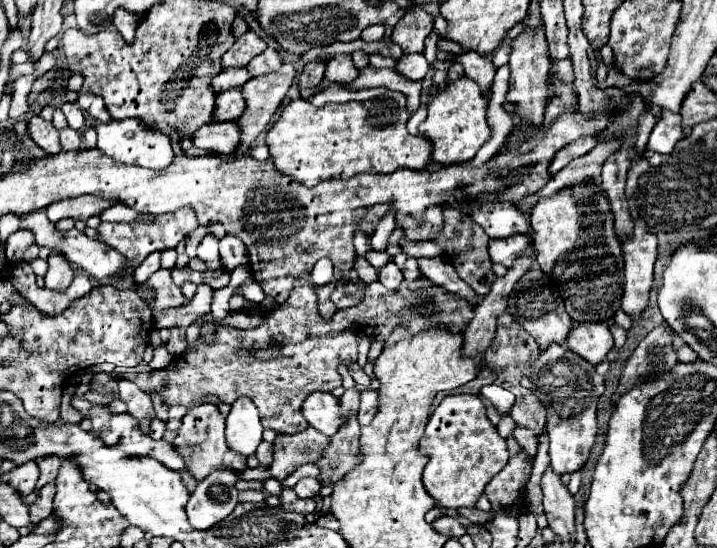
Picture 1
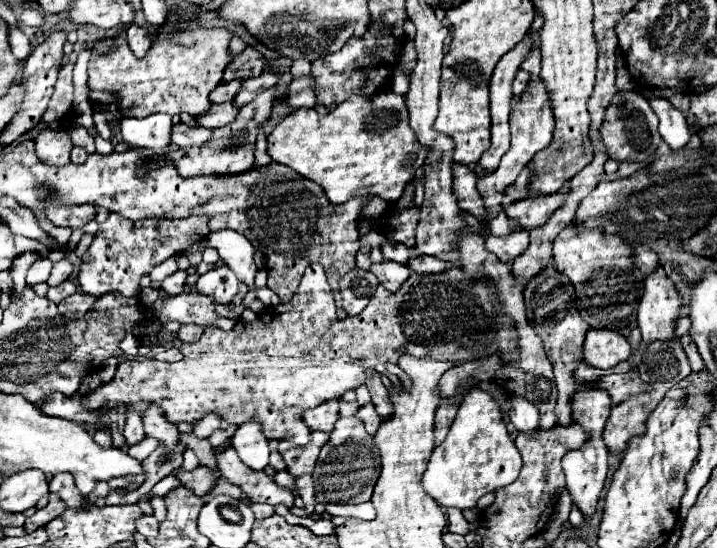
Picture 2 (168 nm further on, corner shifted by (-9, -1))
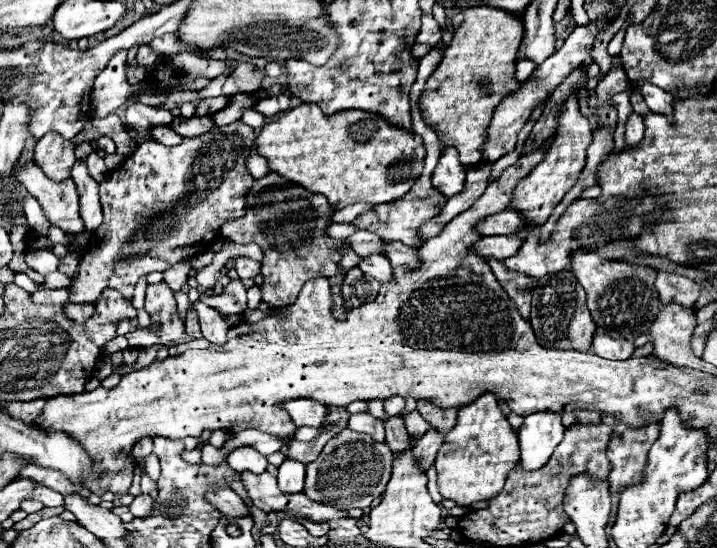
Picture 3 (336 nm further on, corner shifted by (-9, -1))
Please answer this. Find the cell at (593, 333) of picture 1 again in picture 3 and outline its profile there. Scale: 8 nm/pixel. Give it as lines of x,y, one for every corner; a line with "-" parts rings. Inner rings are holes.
595,335
591,349
593,349
593,353
597,353
599,357
605,357
605,359
629,359
635,351
635,345
627,339
613,339
609,335

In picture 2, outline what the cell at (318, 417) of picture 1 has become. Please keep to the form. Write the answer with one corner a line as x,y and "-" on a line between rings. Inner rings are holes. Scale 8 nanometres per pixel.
329,399
327,403
321,403
319,407
315,407
315,409
311,409
311,411
305,411
305,413
303,413
303,421
305,421
311,429
331,433
331,431
333,431
333,425
335,425
337,419
339,419
339,405
341,405
339,399

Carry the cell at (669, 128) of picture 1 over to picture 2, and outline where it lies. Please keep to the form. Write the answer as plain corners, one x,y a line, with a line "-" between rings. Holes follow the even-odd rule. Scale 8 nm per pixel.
649,95
647,97
651,103
651,109
655,111
655,115
659,117
659,133
663,137
663,141
673,149
683,149
691,137
691,129
687,127
685,115
675,109
667,99
663,97
655,97

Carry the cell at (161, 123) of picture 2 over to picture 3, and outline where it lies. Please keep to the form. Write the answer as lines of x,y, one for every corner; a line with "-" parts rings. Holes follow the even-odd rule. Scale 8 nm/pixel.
133,103
127,107
127,127
133,133
147,135
155,125
169,125
173,115
167,109
147,107
143,103

